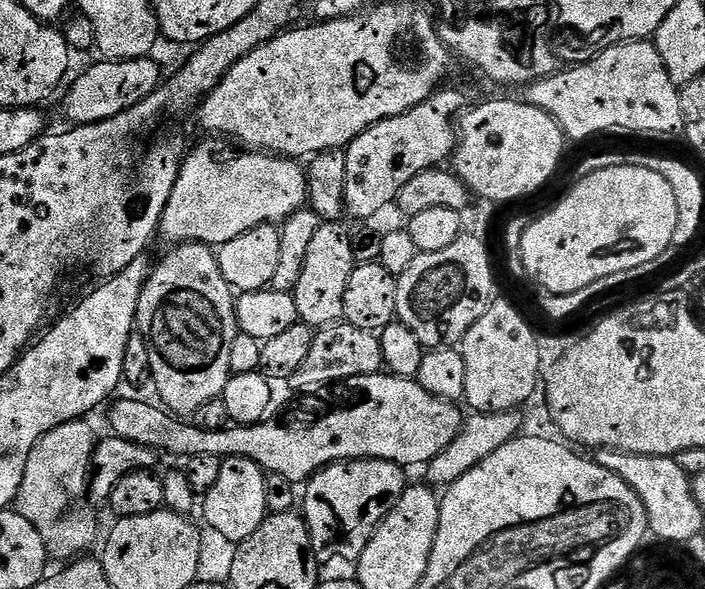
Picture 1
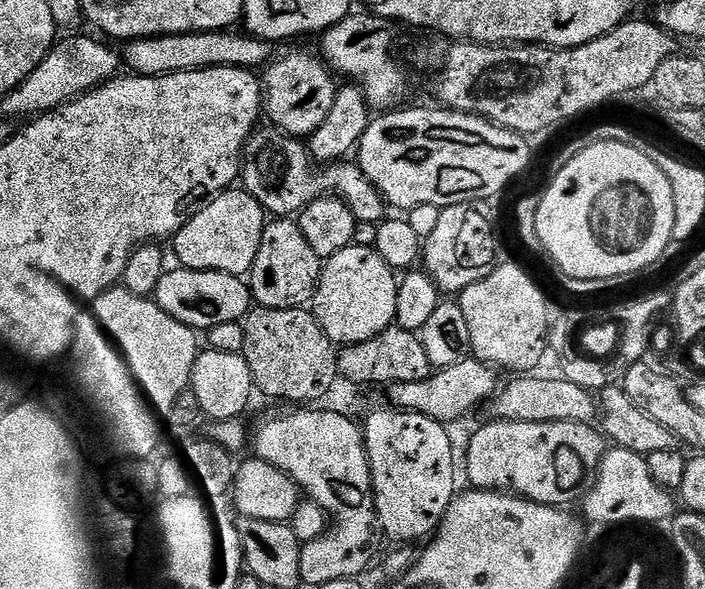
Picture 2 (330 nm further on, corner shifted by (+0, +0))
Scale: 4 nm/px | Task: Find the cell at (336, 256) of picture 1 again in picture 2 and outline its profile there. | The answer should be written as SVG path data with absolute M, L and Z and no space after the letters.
M272 218L265 223L262 242L254 258L250 273L253 301L261 308L290 310L312 303L320 281L322 258L314 254L306 234L302 234L299 223L292 218Z

